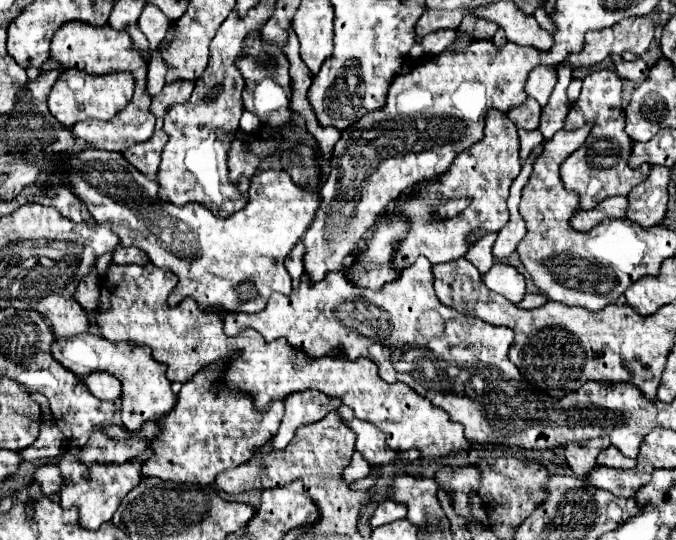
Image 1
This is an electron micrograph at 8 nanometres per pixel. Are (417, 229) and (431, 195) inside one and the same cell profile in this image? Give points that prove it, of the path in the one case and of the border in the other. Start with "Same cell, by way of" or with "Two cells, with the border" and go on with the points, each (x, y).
Same cell, by way of (423, 212)

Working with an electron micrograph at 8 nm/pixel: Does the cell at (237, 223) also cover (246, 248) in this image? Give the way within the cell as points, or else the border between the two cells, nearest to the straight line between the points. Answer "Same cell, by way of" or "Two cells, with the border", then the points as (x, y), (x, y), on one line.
Same cell, by way of (243, 236)

